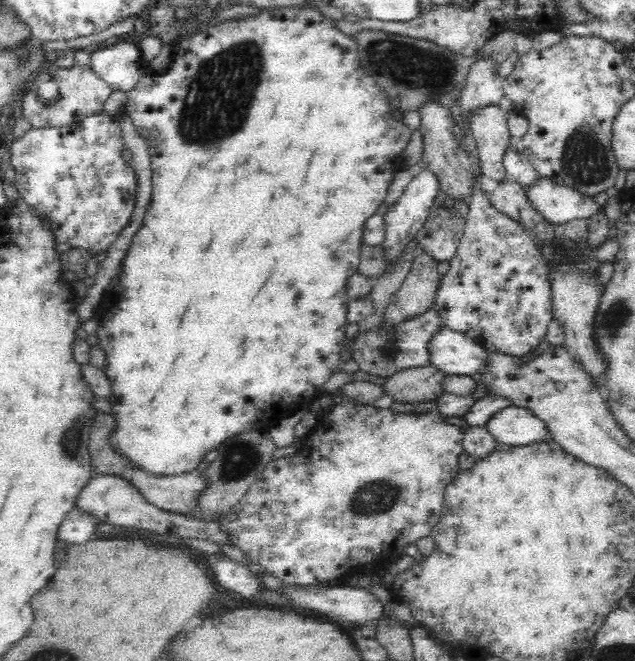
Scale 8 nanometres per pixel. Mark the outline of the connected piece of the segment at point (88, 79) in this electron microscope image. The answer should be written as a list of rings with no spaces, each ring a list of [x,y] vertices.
[[[77,63],[72,68],[48,64],[24,90],[21,112],[31,126],[36,128],[64,126],[78,122],[84,116],[102,113],[113,91],[108,83],[96,76],[91,67]]]

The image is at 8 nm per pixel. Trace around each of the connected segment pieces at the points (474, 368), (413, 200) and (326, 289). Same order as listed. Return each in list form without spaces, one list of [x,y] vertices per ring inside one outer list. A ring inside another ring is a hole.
[[[444,326],[430,340],[431,364],[446,375],[472,376],[489,371],[489,351],[468,336]]]
[[[424,168],[420,174],[413,176],[400,199],[394,205],[389,206],[387,213],[383,216],[384,224],[386,224],[386,240],[382,246],[384,246],[383,251],[387,259],[390,260],[390,267],[396,264],[407,245],[415,240],[417,233],[424,227],[438,193],[437,176],[431,170]]]
[[[296,5],[280,8],[269,8],[261,10],[260,14],[252,14],[238,19],[227,19],[218,25],[210,25],[202,28],[200,32],[196,32],[190,38],[178,39],[171,43],[171,63],[166,73],[153,74],[148,71],[144,73],[142,78],[136,83],[132,90],[126,92],[126,102],[124,114],[130,117],[132,124],[136,127],[138,134],[146,140],[151,156],[151,169],[153,172],[151,204],[145,214],[144,223],[139,232],[134,236],[134,242],[128,249],[124,262],[122,262],[122,272],[120,272],[120,280],[118,286],[114,288],[116,292],[116,302],[112,304],[112,308],[108,310],[108,318],[100,318],[98,324],[99,346],[104,350],[107,356],[107,363],[103,369],[108,375],[108,380],[112,382],[112,394],[108,397],[108,402],[112,404],[111,414],[116,419],[116,430],[111,434],[111,443],[115,444],[115,448],[119,450],[119,454],[123,454],[128,460],[131,460],[136,466],[151,472],[152,474],[163,474],[164,476],[172,476],[172,474],[180,474],[182,472],[190,472],[196,468],[198,464],[202,464],[205,454],[210,450],[217,448],[226,438],[236,436],[240,432],[248,432],[250,428],[268,428],[272,426],[276,420],[280,420],[288,416],[290,412],[294,412],[304,400],[317,396],[322,391],[321,386],[332,376],[338,372],[340,366],[340,350],[344,349],[346,326],[349,322],[347,319],[348,305],[351,299],[345,291],[346,283],[350,276],[358,273],[360,266],[360,249],[363,246],[364,223],[368,218],[376,214],[378,207],[385,202],[385,196],[388,187],[394,180],[394,175],[403,166],[401,158],[402,151],[408,146],[411,139],[411,132],[406,124],[400,121],[396,111],[389,105],[389,96],[385,90],[376,87],[376,81],[368,78],[361,68],[357,42],[350,36],[342,33],[335,25],[334,21],[326,18],[317,7]]]

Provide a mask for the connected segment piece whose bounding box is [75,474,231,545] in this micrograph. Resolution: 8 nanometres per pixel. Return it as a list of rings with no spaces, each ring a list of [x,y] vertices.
[[[96,474],[78,495],[75,506],[93,514],[100,523],[112,524],[116,527],[141,528],[158,534],[178,538],[200,538],[210,540],[214,544],[231,544],[226,531],[218,521],[204,521],[200,518],[178,513],[169,513],[152,506],[130,481],[115,474]]]

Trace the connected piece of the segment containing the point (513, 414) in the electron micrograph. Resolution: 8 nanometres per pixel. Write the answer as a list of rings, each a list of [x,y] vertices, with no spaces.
[[[520,406],[503,408],[485,425],[502,447],[538,444],[549,438],[546,423],[534,412]]]

